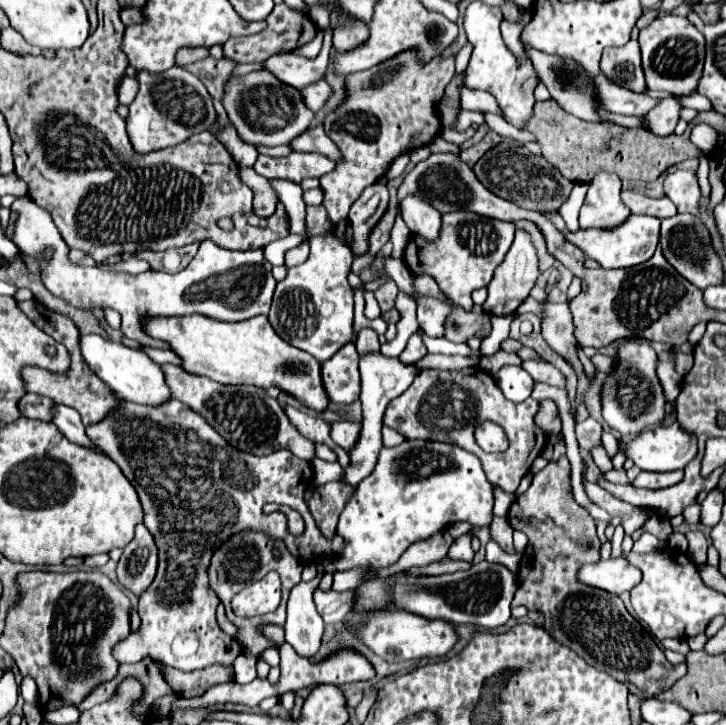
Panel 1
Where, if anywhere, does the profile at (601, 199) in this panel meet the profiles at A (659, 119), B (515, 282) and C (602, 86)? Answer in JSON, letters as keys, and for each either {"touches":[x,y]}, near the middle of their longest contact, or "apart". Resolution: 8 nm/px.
{"A":"apart","B":"apart","C":"apart"}

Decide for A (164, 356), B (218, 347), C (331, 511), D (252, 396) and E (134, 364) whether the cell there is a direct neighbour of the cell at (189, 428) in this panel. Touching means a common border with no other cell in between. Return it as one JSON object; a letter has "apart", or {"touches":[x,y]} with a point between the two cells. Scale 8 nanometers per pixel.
{"A":"apart","B":"apart","C":{"touches":[317,523]},"D":{"touches":[233,446]},"E":{"touches":[144,404]}}

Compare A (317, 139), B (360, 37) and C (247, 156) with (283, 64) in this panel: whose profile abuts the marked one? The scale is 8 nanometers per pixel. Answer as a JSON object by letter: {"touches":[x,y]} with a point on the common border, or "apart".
{"A":"apart","B":{"touches":[331,37]},"C":"apart"}

